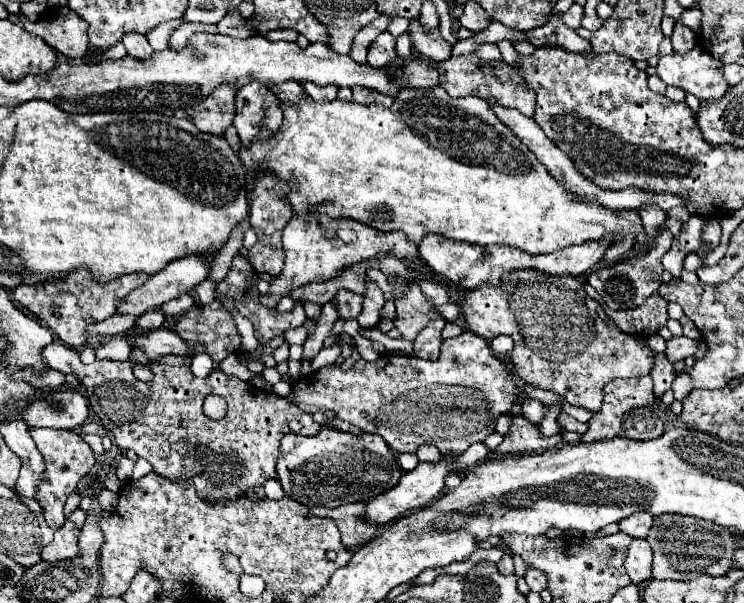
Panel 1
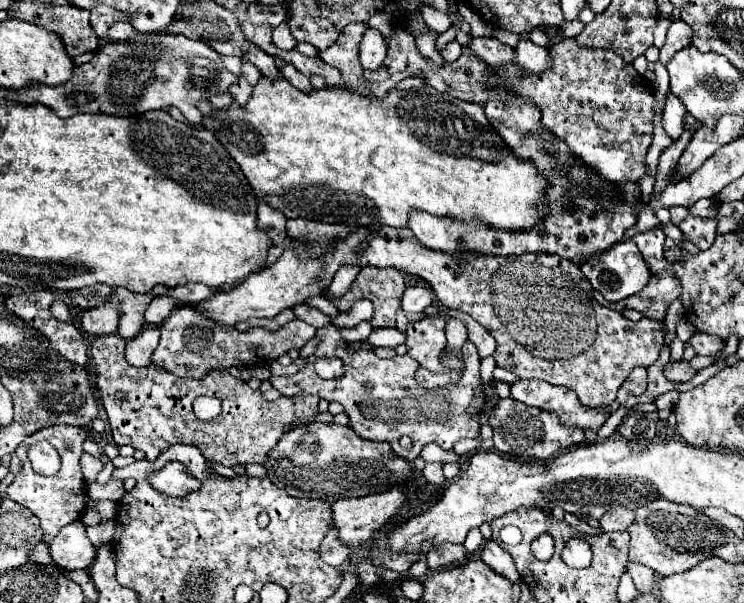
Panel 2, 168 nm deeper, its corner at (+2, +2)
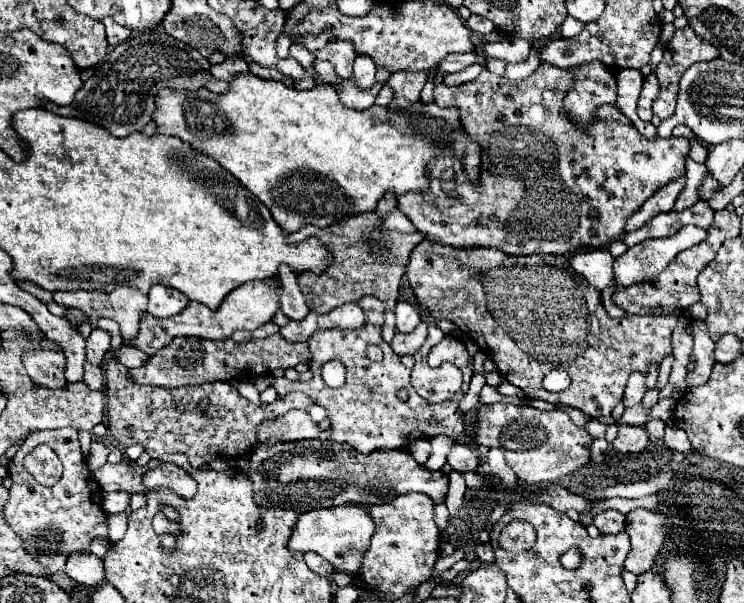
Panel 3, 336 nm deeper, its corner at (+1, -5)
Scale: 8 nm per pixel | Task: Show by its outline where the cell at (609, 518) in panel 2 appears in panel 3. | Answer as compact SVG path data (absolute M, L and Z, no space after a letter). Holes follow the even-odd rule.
M608 509L608 511L604 511L604 513L600 513L600 515L594 517L594 525L604 535L616 535L616 533L620 533L624 529L624 523L626 523L626 517L620 511L616 511L616 509Z

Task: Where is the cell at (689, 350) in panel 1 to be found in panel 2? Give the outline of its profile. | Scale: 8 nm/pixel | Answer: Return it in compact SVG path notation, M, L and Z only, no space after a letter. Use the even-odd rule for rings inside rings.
M697 332L689 344L695 348L695 352L699 356L715 356L717 352L721 352L725 348L725 340L719 338L719 336L713 336L713 334L703 334L703 332Z

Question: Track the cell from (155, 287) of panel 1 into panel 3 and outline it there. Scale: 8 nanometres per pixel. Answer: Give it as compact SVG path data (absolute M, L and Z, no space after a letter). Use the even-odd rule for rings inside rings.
M96 327L92 329L90 337L86 339L86 357L92 361L92 365L102 365L106 353L110 351L110 333Z

